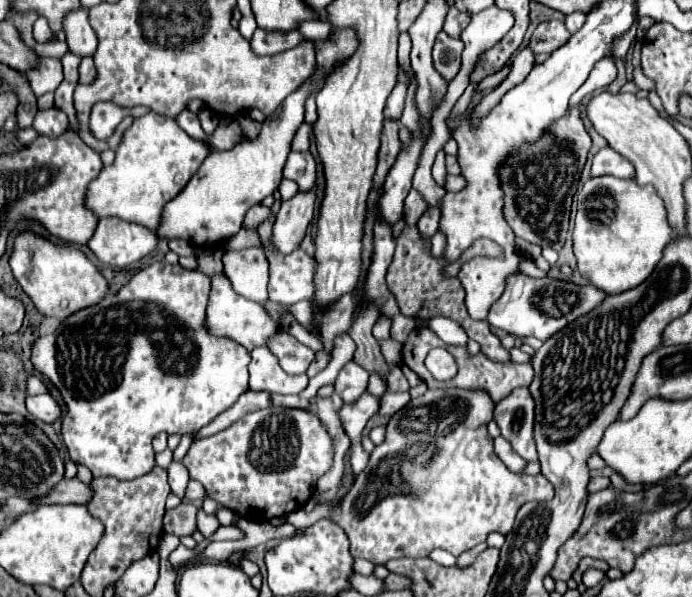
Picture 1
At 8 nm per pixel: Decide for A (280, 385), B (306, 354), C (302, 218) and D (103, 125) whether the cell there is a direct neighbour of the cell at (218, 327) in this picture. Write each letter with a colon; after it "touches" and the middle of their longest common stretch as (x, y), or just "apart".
A: touches (258, 346)
B: touches (272, 336)
C: apart
D: apart

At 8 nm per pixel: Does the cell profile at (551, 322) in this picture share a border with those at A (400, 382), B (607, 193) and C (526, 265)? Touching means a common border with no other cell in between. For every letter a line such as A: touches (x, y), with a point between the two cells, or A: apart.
A: apart
B: touches (597, 288)
C: touches (533, 277)

